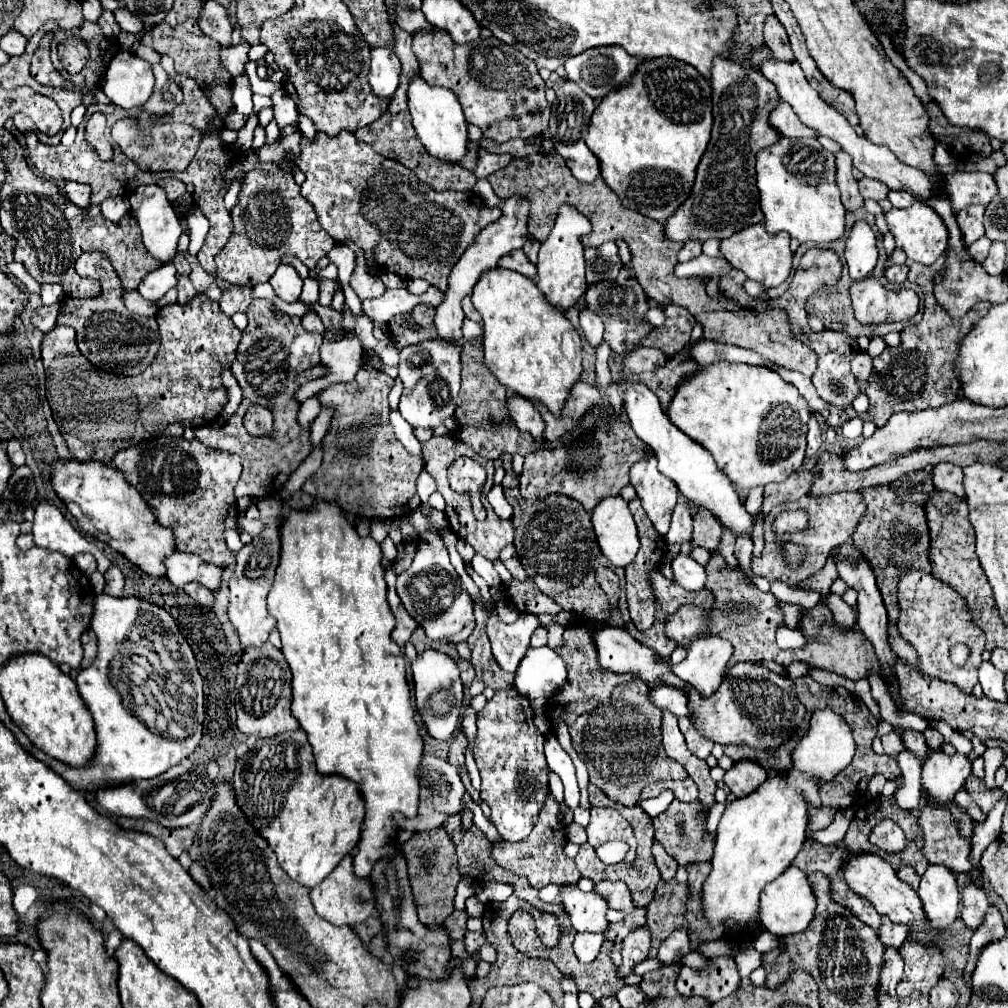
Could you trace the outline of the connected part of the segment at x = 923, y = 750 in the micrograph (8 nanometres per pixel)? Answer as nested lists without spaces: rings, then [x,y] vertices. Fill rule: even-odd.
[[[900,730],[904,734],[904,744],[906,750],[912,750],[918,758],[924,758],[928,754],[928,746],[924,740],[924,734],[918,734],[914,730]]]

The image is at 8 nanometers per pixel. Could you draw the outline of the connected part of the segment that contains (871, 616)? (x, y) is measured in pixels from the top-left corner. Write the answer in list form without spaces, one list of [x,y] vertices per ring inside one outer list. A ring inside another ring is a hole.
[[[844,542],[842,546],[836,548],[836,554],[832,554],[834,562],[836,562],[836,570],[838,570],[838,578],[842,578],[848,588],[854,588],[858,592],[858,626],[862,630],[862,634],[868,638],[868,642],[872,642],[872,646],[876,648],[876,656],[880,660],[880,664],[884,660],[892,660],[892,656],[896,656],[890,648],[888,648],[888,616],[886,616],[886,608],[880,596],[880,590],[876,586],[876,576],[872,572],[872,566],[868,564],[866,556],[862,554],[862,550],[858,546],[854,546],[852,542]]]

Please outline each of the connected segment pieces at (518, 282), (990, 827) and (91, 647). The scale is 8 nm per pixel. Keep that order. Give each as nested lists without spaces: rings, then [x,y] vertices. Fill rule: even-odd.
[[[504,268],[486,270],[474,286],[472,304],[482,316],[484,360],[490,372],[506,386],[532,402],[546,404],[560,414],[572,384],[582,374],[582,350],[576,328],[566,316],[552,308],[534,280]]]
[[[998,802],[994,804],[994,808],[986,814],[986,820],[982,822],[974,822],[976,828],[976,838],[972,840],[972,852],[970,852],[970,860],[972,864],[980,864],[982,852],[988,848],[988,844],[992,840],[996,840],[1000,836],[1000,826],[1002,826],[1002,814],[1004,814],[1006,802],[998,806]]]
[[[86,630],[82,636],[82,648],[84,648],[84,658],[82,658],[82,668],[88,668],[96,656],[96,634],[92,630]]]

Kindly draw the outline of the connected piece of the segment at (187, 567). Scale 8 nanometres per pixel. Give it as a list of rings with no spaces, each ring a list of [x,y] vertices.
[[[174,552],[164,560],[168,570],[168,580],[178,588],[184,588],[188,582],[198,582],[208,590],[218,590],[222,586],[222,568],[210,562],[204,562],[200,556]]]

